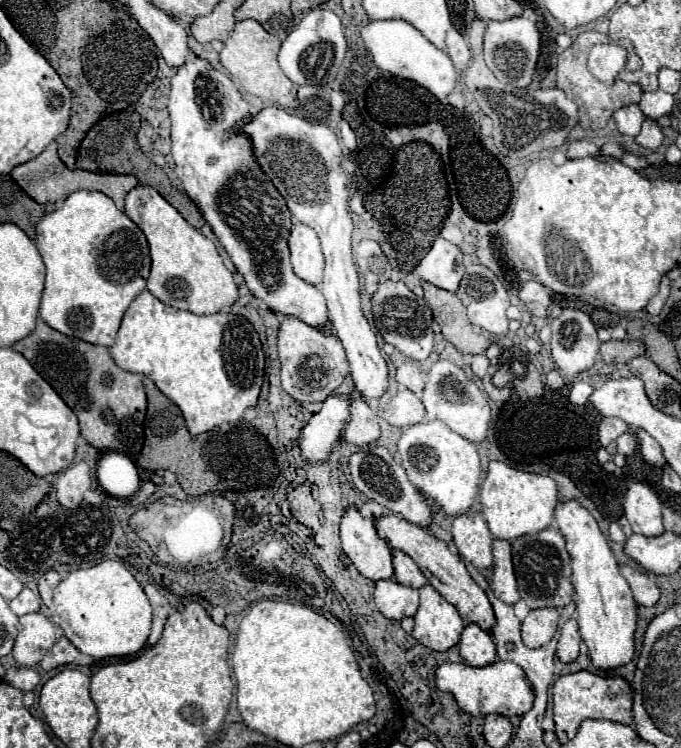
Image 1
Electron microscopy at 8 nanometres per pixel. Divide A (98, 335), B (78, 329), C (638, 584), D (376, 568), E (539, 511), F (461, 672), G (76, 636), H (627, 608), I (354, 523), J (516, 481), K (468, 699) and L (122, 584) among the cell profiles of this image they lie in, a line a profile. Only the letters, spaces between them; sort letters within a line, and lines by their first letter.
A B
C
D I
E J
F K
G L
H

